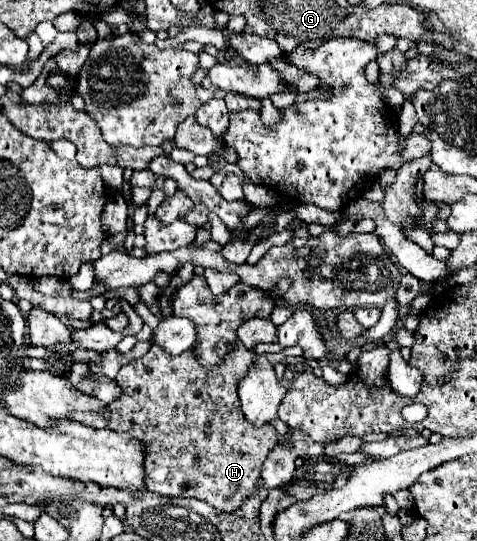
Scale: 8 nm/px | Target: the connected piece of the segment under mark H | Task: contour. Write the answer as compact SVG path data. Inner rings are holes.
M240 340L236 342L234 354L230 354L230 358L218 366L198 366L198 362L194 362L194 348L170 358L166 350L152 344L152 348L140 360L122 366L118 372L116 382L122 386L124 394L110 404L110 420L104 420L98 414L70 414L70 418L92 428L118 430L144 442L148 448L144 462L148 490L172 498L198 498L222 512L234 512L246 500L246 496L250 498L250 494L254 494L254 490L262 484L260 474L264 460L278 444L278 432L274 426L250 426L246 418L242 418L236 388L238 380L250 368L252 358L254 352L248 350Z

